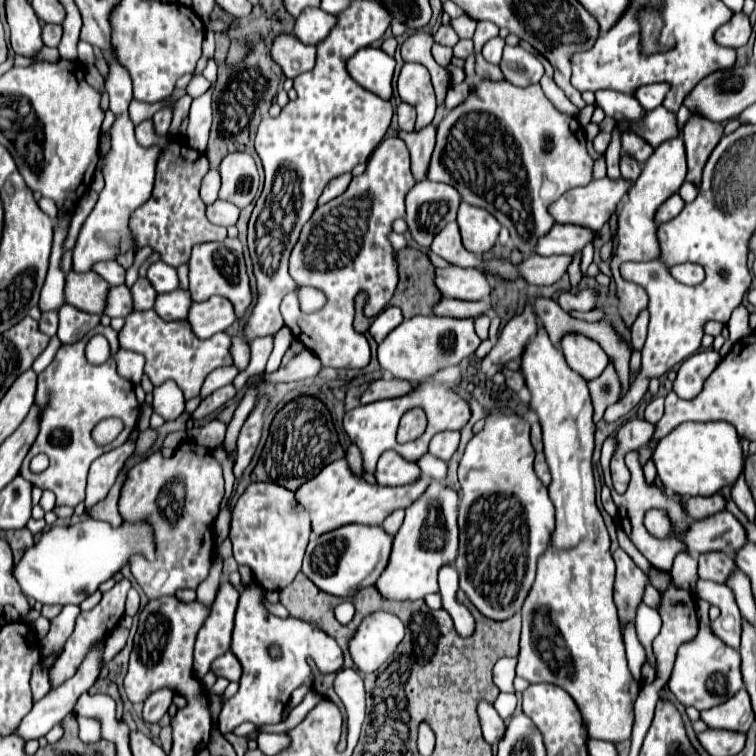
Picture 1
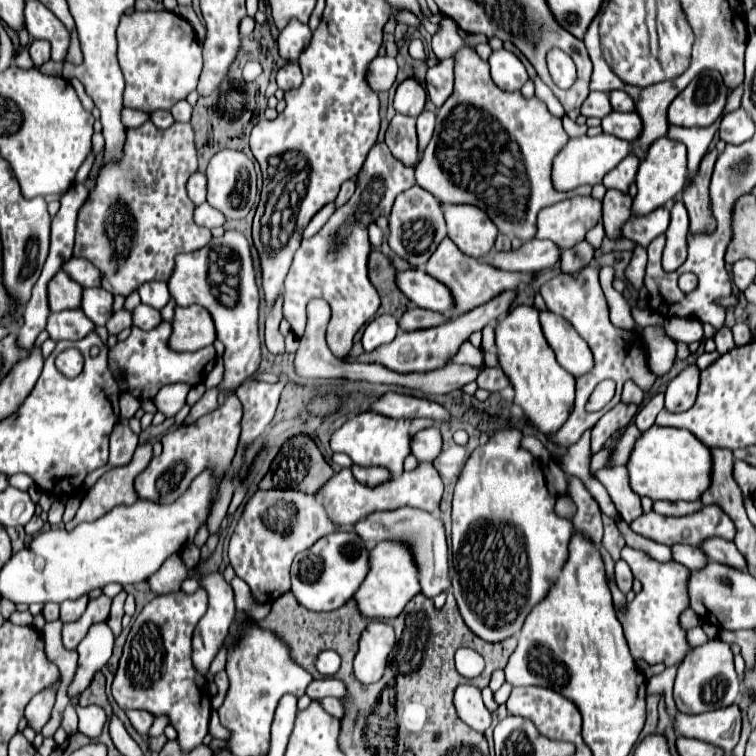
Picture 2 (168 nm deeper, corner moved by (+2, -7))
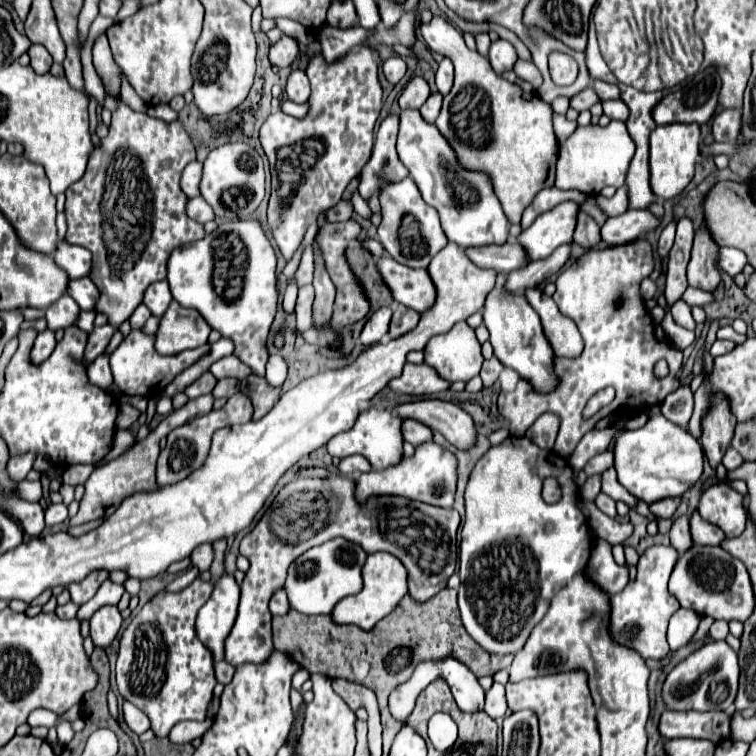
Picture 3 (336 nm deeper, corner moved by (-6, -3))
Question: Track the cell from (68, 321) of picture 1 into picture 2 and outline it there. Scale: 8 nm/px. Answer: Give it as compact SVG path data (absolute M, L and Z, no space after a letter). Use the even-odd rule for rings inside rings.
M69 309L69 311L59 311L49 315L47 331L53 341L79 341L83 339L89 331L93 331L93 323L85 317L81 309Z

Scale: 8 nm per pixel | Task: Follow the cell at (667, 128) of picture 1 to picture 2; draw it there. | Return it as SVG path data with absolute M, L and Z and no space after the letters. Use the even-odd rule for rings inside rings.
M611 111L609 115L603 117L601 127L605 133L615 135L619 139L625 139L629 143L633 143L641 135L641 119L637 113Z

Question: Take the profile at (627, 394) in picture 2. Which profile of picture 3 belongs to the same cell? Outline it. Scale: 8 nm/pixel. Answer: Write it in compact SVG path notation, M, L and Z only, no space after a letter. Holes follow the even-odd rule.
M649 407L649 421L635 431L621 431L615 439L615 469L619 483L645 503L665 497L681 497L703 475L703 449L685 429L663 417L661 407Z

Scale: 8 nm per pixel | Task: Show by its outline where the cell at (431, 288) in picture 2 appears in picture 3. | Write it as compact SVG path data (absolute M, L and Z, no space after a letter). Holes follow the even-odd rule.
M381 257L377 261L385 283L393 291L393 299L419 313L429 311L437 299L437 289L429 277L427 269L413 269L393 261L391 257Z

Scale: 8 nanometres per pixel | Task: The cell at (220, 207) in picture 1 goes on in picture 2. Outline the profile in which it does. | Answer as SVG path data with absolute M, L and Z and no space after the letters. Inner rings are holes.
M201 203L201 205L195 207L193 221L195 221L197 225L201 225L201 227L213 229L213 227L221 227L221 225L225 223L225 217L223 217L217 209L209 207L209 203Z

